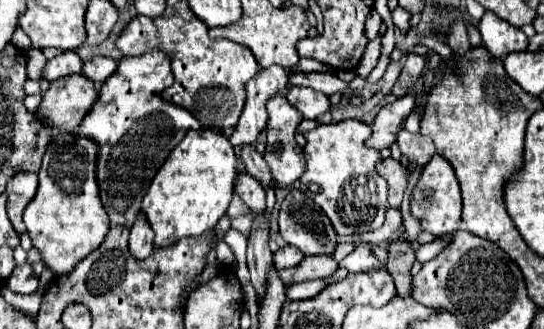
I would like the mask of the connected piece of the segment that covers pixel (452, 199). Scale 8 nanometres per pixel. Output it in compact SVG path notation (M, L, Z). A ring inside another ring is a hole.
M434 155L422 169L420 181L414 187L414 199L410 201L410 211L418 219L422 231L428 231L432 235L446 235L446 233L460 229L460 223L462 223L462 219L460 219L460 213L462 213L460 185L458 185L452 165L442 155Z

